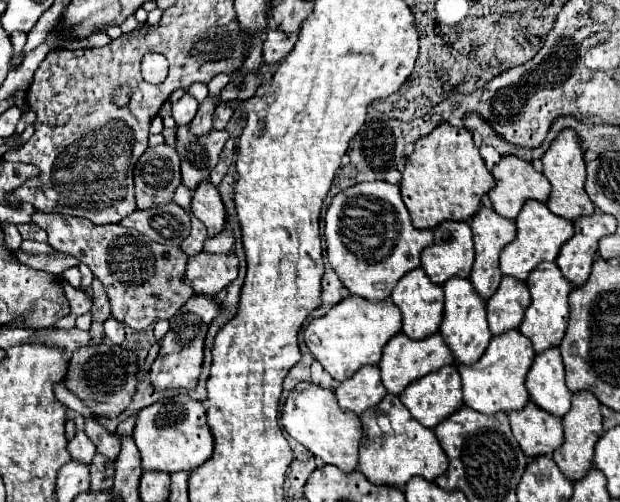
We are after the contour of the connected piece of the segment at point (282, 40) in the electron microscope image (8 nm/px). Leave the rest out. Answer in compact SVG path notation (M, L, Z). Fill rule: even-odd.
M272 27L266 31L266 37L264 37L264 61L266 63L282 61L292 51L292 47L294 43L290 41L290 37L278 27Z

